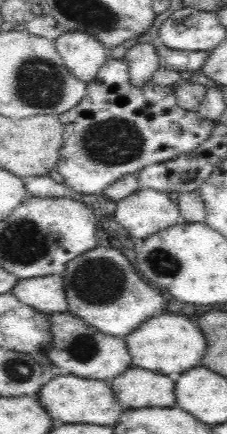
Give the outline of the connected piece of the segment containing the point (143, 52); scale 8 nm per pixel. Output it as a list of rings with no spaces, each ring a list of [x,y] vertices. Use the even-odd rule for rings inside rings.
[[[150,43],[132,46],[125,53],[123,60],[126,62],[126,75],[132,88],[141,88],[148,84],[159,68],[156,48]]]

